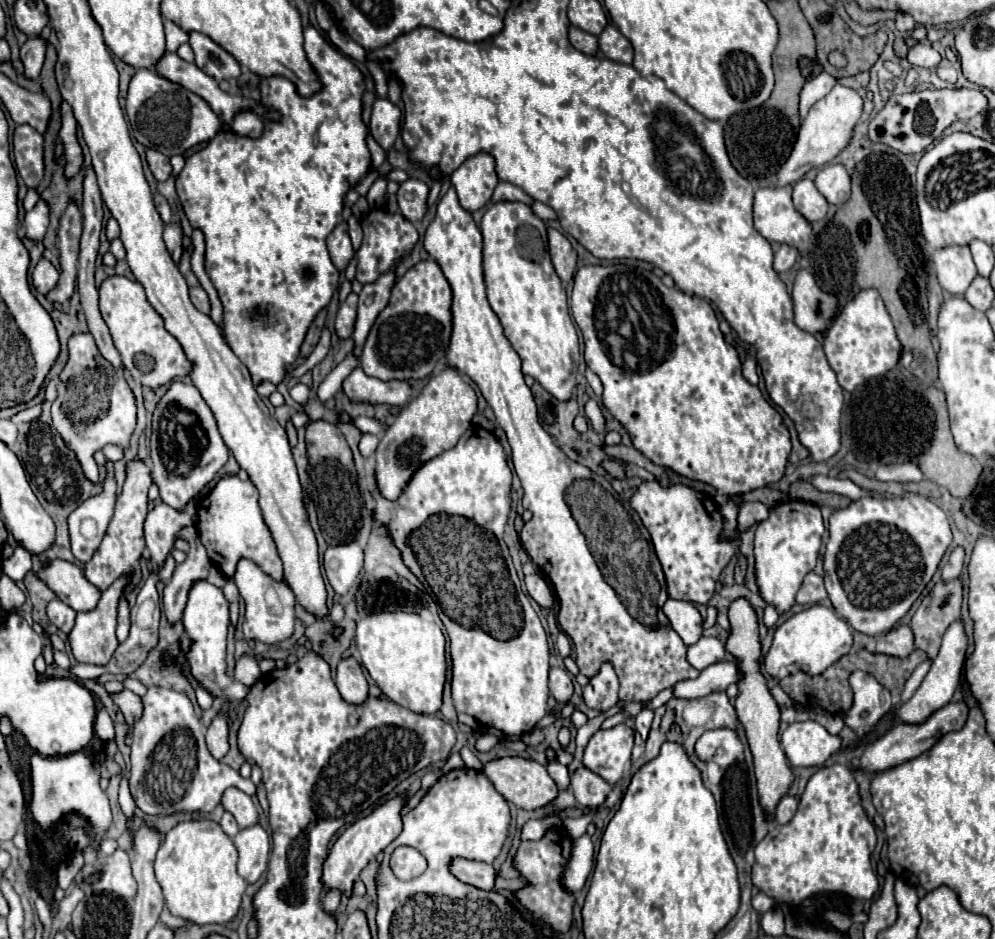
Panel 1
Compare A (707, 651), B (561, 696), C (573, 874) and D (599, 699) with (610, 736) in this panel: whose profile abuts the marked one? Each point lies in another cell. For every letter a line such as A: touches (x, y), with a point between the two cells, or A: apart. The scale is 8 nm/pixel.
A: apart
B: apart
C: apart
D: apart

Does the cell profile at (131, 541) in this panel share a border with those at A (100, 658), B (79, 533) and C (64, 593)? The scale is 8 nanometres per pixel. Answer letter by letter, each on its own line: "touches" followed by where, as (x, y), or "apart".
A: touches (115, 582)
B: touches (104, 533)
C: touches (88, 581)

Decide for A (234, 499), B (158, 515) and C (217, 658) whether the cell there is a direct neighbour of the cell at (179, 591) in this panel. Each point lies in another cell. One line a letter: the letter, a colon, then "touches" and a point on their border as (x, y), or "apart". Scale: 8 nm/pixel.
A: touches (203, 546)
B: touches (184, 528)
C: touches (187, 597)

